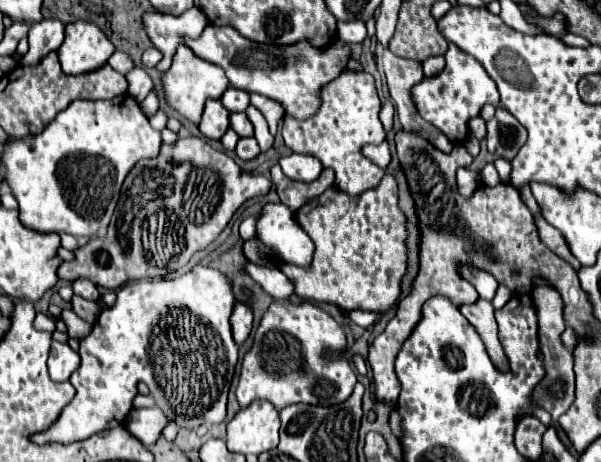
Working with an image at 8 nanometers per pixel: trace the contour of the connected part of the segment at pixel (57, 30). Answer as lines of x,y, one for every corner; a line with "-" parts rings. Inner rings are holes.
44,18
40,22
34,22
28,32
30,50
24,54
22,66
28,66
32,62
38,62
44,54
58,50
60,42
64,42
64,24
56,18

